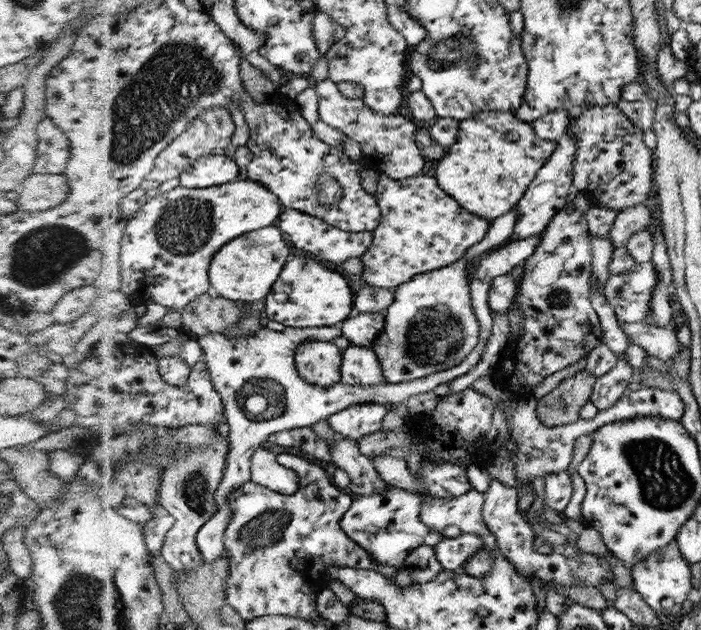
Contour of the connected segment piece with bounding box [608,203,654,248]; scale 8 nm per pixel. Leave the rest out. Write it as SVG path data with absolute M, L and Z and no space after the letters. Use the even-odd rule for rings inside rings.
M638 203L618 213L609 230L610 241L615 248L626 246L626 241L640 229L652 229L654 216L645 203Z

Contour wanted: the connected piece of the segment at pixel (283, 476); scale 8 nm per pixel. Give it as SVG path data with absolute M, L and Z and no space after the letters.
M262 445L253 457L253 483L264 486L286 496L292 496L300 490L300 476L280 462L280 455Z

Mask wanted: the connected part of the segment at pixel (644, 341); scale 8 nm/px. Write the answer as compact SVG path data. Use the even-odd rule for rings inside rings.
M619 321L620 328L629 342L636 342L642 346L650 355L668 362L670 357L674 357L682 346L678 342L677 330L673 327L657 327L650 325L648 321L638 321L628 323Z

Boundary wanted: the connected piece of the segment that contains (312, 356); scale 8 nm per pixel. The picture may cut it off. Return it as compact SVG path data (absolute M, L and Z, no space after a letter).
M310 341L298 349L298 368L308 382L330 386L343 382L345 350L333 341Z

